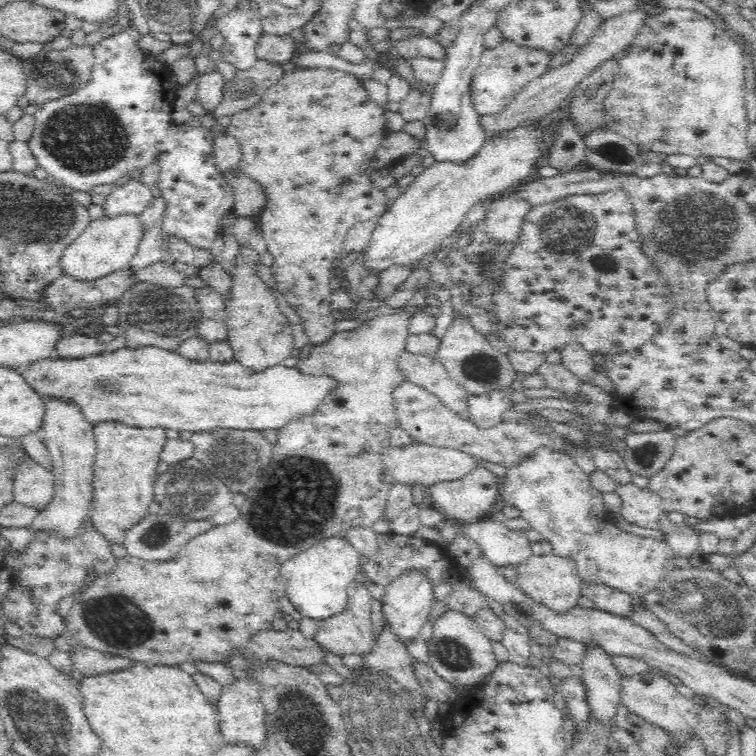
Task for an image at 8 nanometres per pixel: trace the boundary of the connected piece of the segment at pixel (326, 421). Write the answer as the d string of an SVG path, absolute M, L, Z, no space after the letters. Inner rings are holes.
M406 305L396 308L392 314L382 314L370 320L360 323L356 328L349 331L335 333L332 338L319 345L313 345L309 357L298 362L297 367L310 374L327 374L337 378L342 386L339 391L329 394L318 412L318 416L312 418L302 418L300 422L286 424L282 432L278 432L278 442L273 445L273 456L271 465L265 468L260 475L260 480L246 495L243 505L240 507L240 516L224 526L213 526L202 534L191 538L181 549L179 554L170 561L144 561L140 558L128 556L124 559L118 559L114 568L105 575L93 579L91 583L84 587L84 590L78 593L77 599L74 599L73 605L67 612L64 619L64 629L54 636L54 646L56 649L64 652L74 652L75 648L80 646L84 648L94 648L98 652L106 654L123 656L135 661L147 662L151 665L182 665L190 663L190 660L200 660L202 662L222 663L226 660L228 652L236 646L243 644L252 634L257 631L272 629L273 620L281 614L278 608L280 598L287 596L284 579L281 577L281 567L285 561L292 556L299 554L302 550L311 548L319 542L341 542L346 530L354 526L372 527L372 525L382 517L384 506L386 506L387 493L393 486L393 480L385 472L382 463L382 450L389 446L389 431L397 425L394 405L392 405L392 390L394 384L402 382L402 373L396 366L396 360L400 352L405 348L407 338L410 336L409 324L414 316L412 312L406 311Z

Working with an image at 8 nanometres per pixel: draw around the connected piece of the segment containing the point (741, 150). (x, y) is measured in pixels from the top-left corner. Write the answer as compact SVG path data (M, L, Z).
M666 8L660 14L648 15L640 26L638 34L629 46L619 56L620 70L616 74L612 89L605 98L603 122L612 130L629 138L634 144L657 154L689 154L690 156L723 156L726 158L745 159L750 161L750 153L754 151L746 141L746 131L749 122L746 117L745 98L745 65L742 57L743 49L729 34L726 28L719 27L710 17L690 8Z

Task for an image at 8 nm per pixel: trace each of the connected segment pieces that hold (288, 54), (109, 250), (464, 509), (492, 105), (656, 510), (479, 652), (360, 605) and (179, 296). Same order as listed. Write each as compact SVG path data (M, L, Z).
M262 32L256 40L255 52L262 60L282 64L297 53L297 44L290 35Z
M126 212L116 215L110 217L105 214L102 218L92 220L90 226L65 248L62 266L68 275L82 280L94 280L131 266L132 259L144 238L146 227L139 214Z
M475 465L471 472L463 478L438 482L430 487L432 502L430 506L440 510L445 519L458 524L480 518L485 514L491 514L498 506L500 492L500 479L485 467Z
M504 38L502 42L485 48L471 84L474 108L480 115L492 115L504 110L532 80L544 76L550 70L554 54L556 52L550 52L545 48L522 46L511 38Z
M630 480L618 485L614 492L620 498L619 514L633 525L656 529L656 518L662 512L661 497L650 488L640 488Z
M450 608L433 622L427 643L430 651L429 665L455 686L462 684L468 687L486 681L500 663L496 661L496 655L492 651L492 640L482 632L476 619Z
M362 578L350 583L348 594L349 601L342 612L319 619L319 626L314 639L320 646L325 647L336 655L364 655L370 650L370 646L375 640L372 633L372 621L370 621L370 607L373 597L363 583Z
M140 280L113 302L120 308L118 328L124 330L124 349L156 347L176 350L179 344L182 344L182 340L198 332L201 312L194 299L192 287L188 285L162 286Z

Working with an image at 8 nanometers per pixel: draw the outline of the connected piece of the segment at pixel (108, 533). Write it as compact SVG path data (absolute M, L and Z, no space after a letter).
M119 421L95 424L96 453L92 462L92 504L88 506L94 528L111 544L123 545L126 533L148 515L156 464L167 442L162 428L139 428Z

